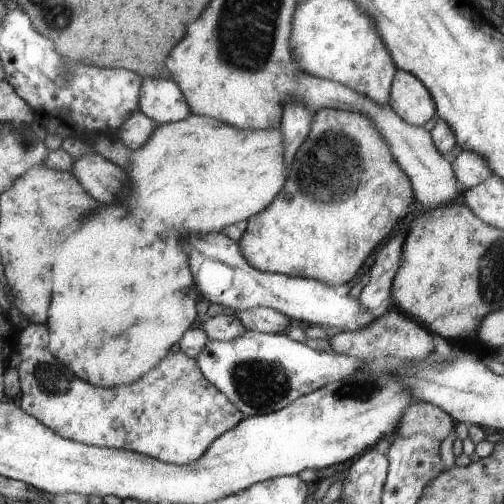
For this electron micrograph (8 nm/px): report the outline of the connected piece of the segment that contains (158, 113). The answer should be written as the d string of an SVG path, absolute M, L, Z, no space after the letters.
M145 78L137 94L137 110L155 126L182 120L190 113L179 86L169 79Z

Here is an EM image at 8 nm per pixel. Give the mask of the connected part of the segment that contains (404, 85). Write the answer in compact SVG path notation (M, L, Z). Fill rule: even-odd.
M398 69L390 87L387 106L400 120L417 127L436 117L427 88L415 76Z

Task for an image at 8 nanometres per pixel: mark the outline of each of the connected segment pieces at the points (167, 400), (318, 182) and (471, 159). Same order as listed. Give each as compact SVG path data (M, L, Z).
M29 323L20 332L20 361L16 367L20 395L16 401L28 415L34 416L35 420L42 422L61 438L96 447L133 451L161 462L184 465L195 462L215 438L219 438L243 418L244 414L204 378L195 359L185 356L181 351L165 355L159 364L145 372L137 382L115 388L95 388L79 380L49 352L48 338L48 330L44 324Z
M322 109L321 111L315 112L310 123L309 133L303 139L303 142L299 144L295 154L293 154L293 160L286 171L286 179L283 183L283 188L279 189L275 198L273 198L262 211L253 214L253 216L247 219L247 226L237 244L247 264L250 264L255 270L290 277L310 278L323 282L323 284L327 284L327 286L335 287L351 280L359 268L361 268L361 264L365 262L365 258L371 254L373 248L375 248L377 244L381 244L381 240L392 233L393 226L406 216L409 205L413 202L415 202L415 200L413 200L413 192L411 190L409 178L407 178L407 175L401 170L400 165L393 160L389 145L381 138L381 134L376 128L376 125L362 113L357 113L356 111Z
M462 150L450 163L455 180L465 189L483 182L487 176L492 174L489 166L485 164L485 160L479 154L468 150Z

